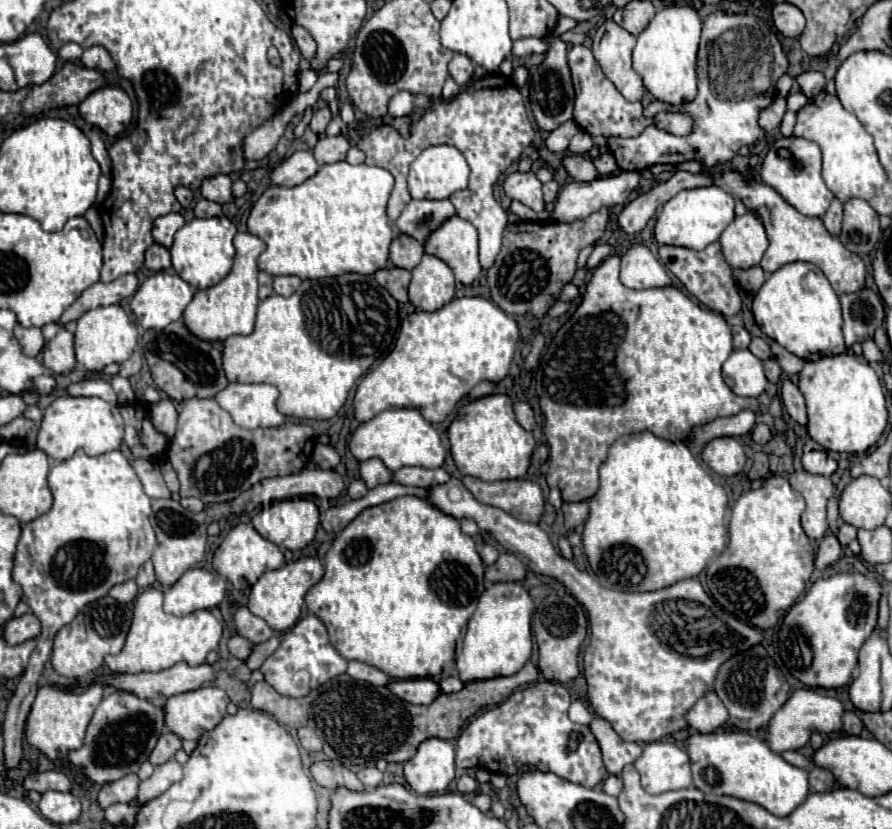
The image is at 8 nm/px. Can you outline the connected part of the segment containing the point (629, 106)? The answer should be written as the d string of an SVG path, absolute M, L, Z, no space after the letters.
M574 46L568 52L568 64L572 70L572 82L574 82L574 122L580 126L582 132L596 136L622 136L622 138L634 138L640 136L642 130L650 124L642 114L640 102L628 102L616 86L606 80L606 76L600 70L600 64L592 56L592 50L586 46Z

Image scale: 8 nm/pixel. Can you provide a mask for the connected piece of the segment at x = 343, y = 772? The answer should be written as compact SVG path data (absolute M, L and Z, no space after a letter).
M320 760L310 766L310 776L318 786L334 790L338 786L346 786L348 790L364 790L362 782L358 782L356 774L334 760Z

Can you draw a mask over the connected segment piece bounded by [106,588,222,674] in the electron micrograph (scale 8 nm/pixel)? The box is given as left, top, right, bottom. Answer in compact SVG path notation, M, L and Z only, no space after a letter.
M150 588L138 594L126 644L120 654L106 656L106 666L112 672L130 672L130 674L164 670L178 662L200 666L206 662L206 654L218 646L220 638L222 638L222 624L212 616L210 610L196 610L186 616L166 614L162 610L162 592Z

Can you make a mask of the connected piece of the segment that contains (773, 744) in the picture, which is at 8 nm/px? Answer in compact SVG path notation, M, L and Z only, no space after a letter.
M808 688L794 690L786 700L786 704L770 718L766 728L766 744L770 746L770 750L778 754L784 750L800 750L812 732L830 734L834 730L840 730L842 714L844 714L844 704L840 700L816 694L814 690L808 690Z

